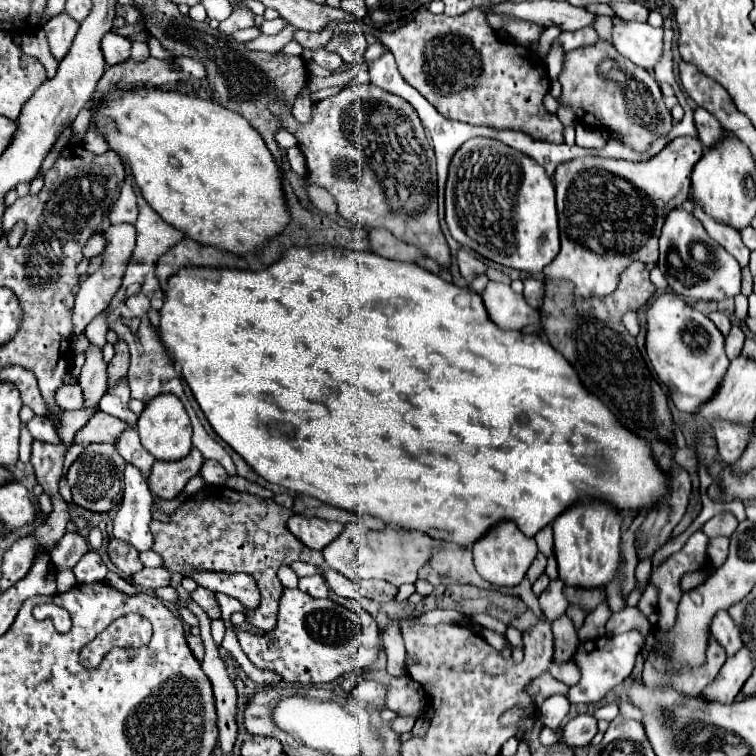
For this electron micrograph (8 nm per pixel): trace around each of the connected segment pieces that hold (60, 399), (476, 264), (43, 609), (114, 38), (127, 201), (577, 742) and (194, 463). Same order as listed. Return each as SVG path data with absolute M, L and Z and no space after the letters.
M63 385L59 391L55 391L55 401L61 409L81 409L83 391L79 385Z
M461 249L457 253L457 263L459 263L459 269L461 269L461 275L471 283L477 275L485 275L487 271L487 265L477 259L473 253L467 253L465 249Z
M40 604L34 607L33 616L39 621L49 619L59 633L66 633L72 626L67 610L55 604Z
M107 33L101 41L101 49L105 55L107 65L117 65L129 59L129 49L131 49L131 41L123 39L121 35L115 33Z
M125 183L119 199L115 201L115 205L109 211L109 221L113 225L117 225L117 223L135 223L135 219L137 219L137 197L135 197L131 185Z
M577 715L563 727L563 741L569 747L587 747L597 735L597 721L591 715Z
M193 447L191 453L185 459L179 459L175 463L165 463L165 461L155 461L151 477L149 477L149 487L155 491L157 497L161 499L173 499L177 497L187 481L199 473L203 465L203 455Z

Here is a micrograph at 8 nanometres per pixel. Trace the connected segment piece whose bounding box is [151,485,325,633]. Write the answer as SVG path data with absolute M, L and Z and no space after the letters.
M207 485L171 513L169 521L151 521L151 533L155 537L153 549L163 557L167 571L175 571L183 577L189 577L193 571L251 575L259 585L261 605L257 611L247 611L247 621L267 633L277 623L279 599L283 595L277 569L299 559L311 565L325 563L319 551L305 547L295 535L291 535L287 529L291 515L291 509L285 509L271 499Z

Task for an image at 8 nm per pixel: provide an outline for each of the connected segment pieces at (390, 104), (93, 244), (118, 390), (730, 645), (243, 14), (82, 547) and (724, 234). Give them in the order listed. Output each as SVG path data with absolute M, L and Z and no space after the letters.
M373 83L347 85L339 95L313 103L309 123L297 123L281 95L267 105L271 115L295 135L307 161L307 183L327 189L341 217L367 229L383 227L397 239L415 243L443 269L449 267L449 245L437 219L435 155L421 119L405 99Z
M99 233L99 235L93 235L87 243L85 243L85 247L83 247L83 255L85 255L85 259L93 259L93 257L97 257L101 251L103 251L103 245L105 245L105 237Z
M119 379L119 383L109 387L107 393L101 397L101 411L135 425L137 417L127 407L127 403L129 403L129 385L127 385L127 379Z
M719 611L713 619L713 625L711 625L711 635L713 639L725 649L725 655L731 657L735 655L743 645L741 645L741 635L739 635L739 629L737 625L733 623L733 619L729 617L727 611Z
M239 3L239 7L233 9L233 13L219 23L219 31L225 35L231 35L233 31L247 27L253 27L253 13L243 3Z
M65 533L63 539L51 551L51 563L59 569L73 569L77 561L89 551L87 541L79 533Z
M695 203L695 213L693 213L693 215L703 223L703 227L707 229L707 233L709 233L723 249L727 249L727 251L739 261L741 267L747 267L747 265L749 265L749 253L751 253L751 251L743 245L739 231L735 231L733 227L727 227L727 225L723 225L723 223L713 221L709 215L703 213L703 209L701 209L697 203Z

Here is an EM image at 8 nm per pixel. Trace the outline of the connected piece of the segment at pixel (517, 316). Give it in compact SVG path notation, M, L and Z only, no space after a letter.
M489 281L481 297L491 321L495 321L501 329L523 329L537 321L537 309L527 305L523 295L515 293L505 283Z

